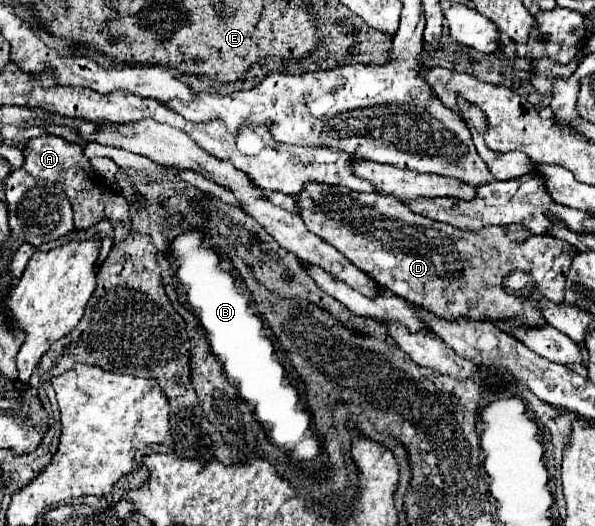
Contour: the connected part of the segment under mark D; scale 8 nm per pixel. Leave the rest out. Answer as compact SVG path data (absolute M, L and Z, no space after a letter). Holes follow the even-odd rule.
M307 182L297 196L297 212L303 218L307 230L317 234L321 240L335 246L351 264L367 272L379 286L423 306L425 310L447 318L447 320L491 320L491 322L515 322L529 328L545 326L545 318L539 310L541 298L551 298L551 302L563 302L563 286L567 270L575 260L575 246L553 236L529 236L523 242L515 242L507 236L505 226L491 226L481 232L463 232L449 224L435 222L415 214L409 206L397 202L391 196L381 196L377 192L357 192L345 186L333 186L323 182ZM513 270L523 270L533 276L535 286L525 294L511 294L505 290L503 282Z

